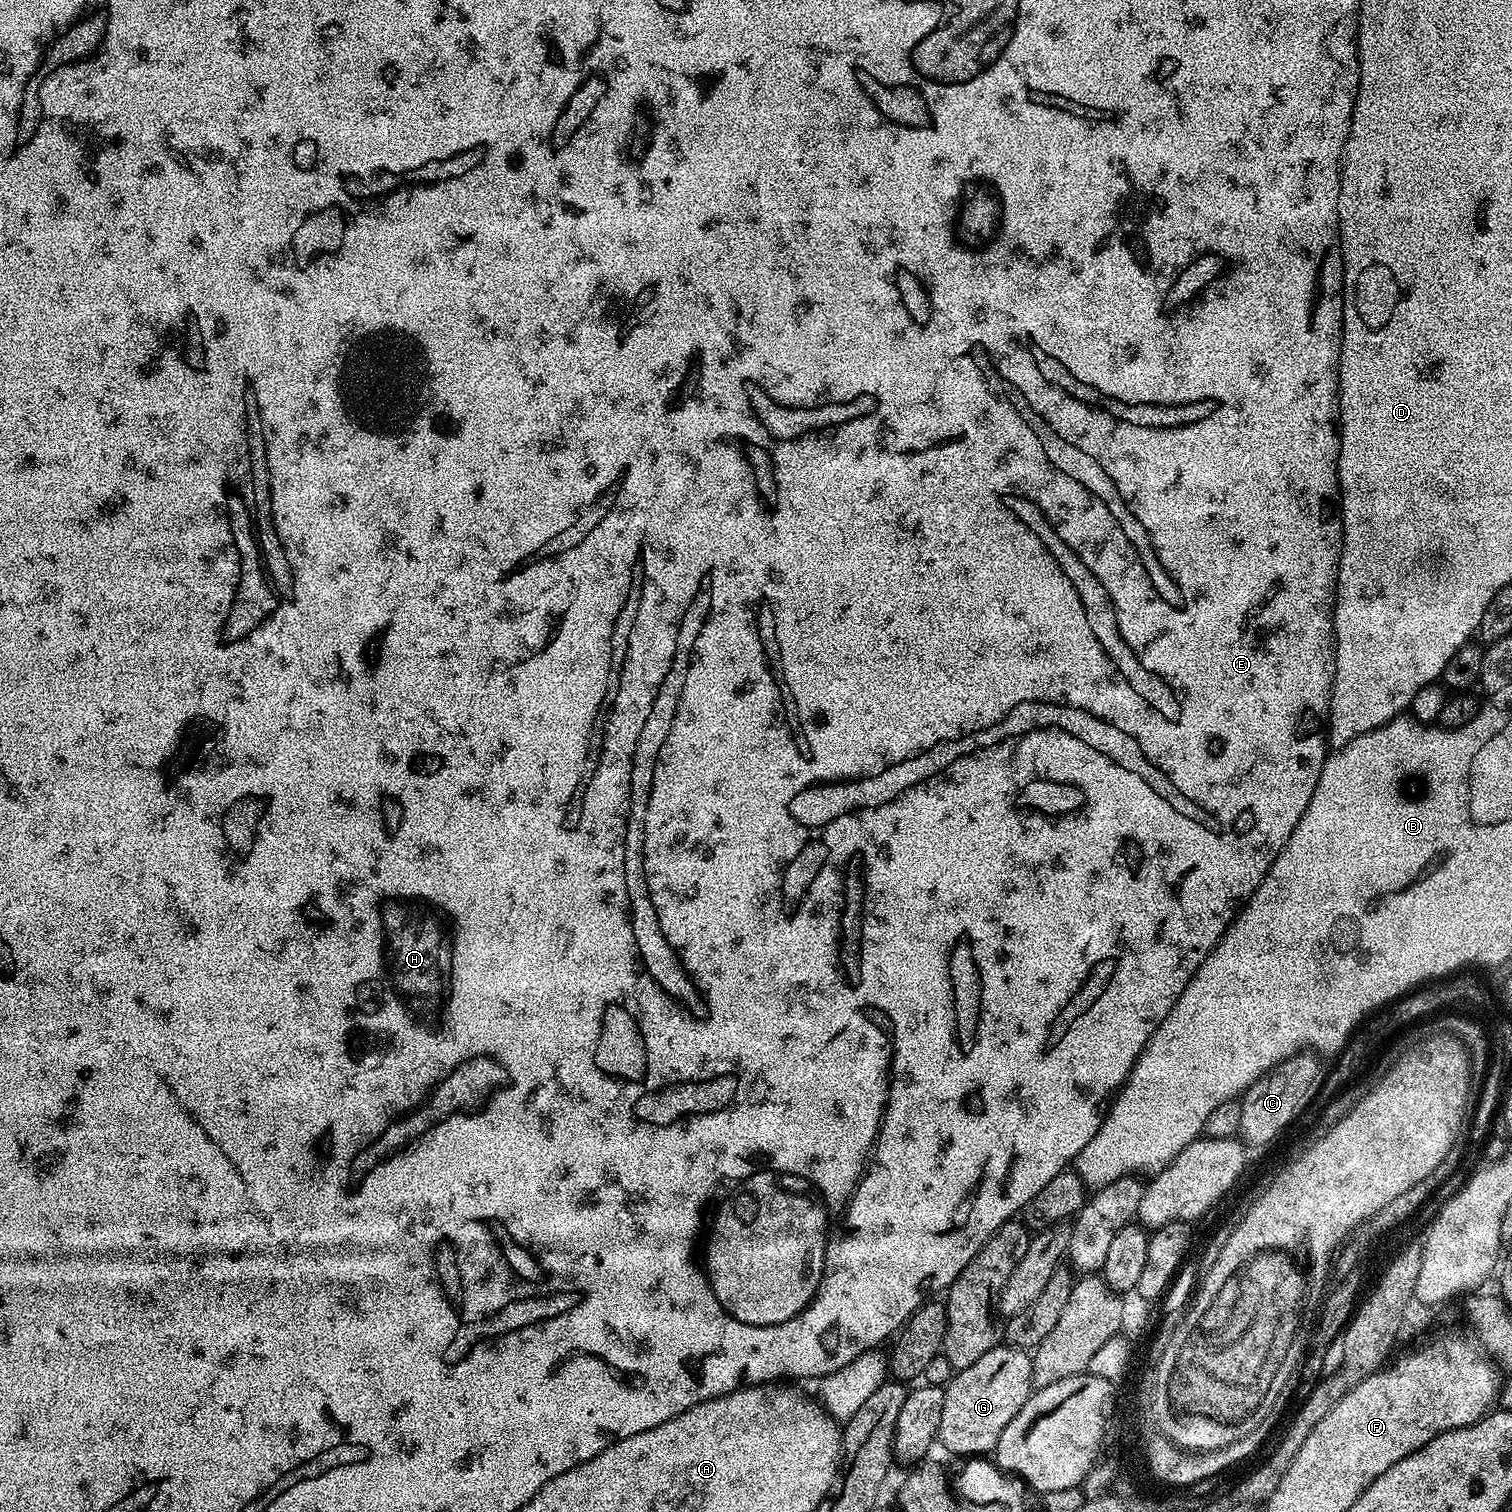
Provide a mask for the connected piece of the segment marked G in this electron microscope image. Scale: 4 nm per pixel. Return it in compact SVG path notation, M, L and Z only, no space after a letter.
M997 1346L986 1350L974 1366L959 1369L944 1388L939 1443L961 1458L991 1453L1002 1430L1010 1426L1010 1418L1022 1410L1033 1391L1032 1357L1025 1349Z

